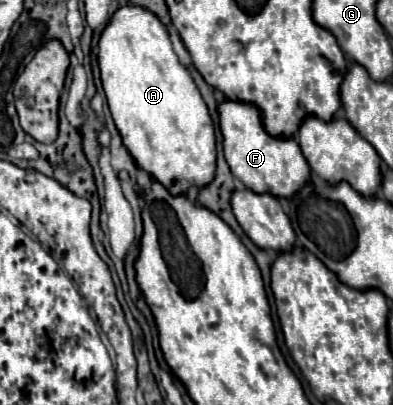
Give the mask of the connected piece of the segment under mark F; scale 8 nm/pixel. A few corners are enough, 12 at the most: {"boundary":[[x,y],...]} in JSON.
{"boundary":[[249,103],[219,105],[231,173],[291,199],[311,177],[295,139],[271,137]]}

